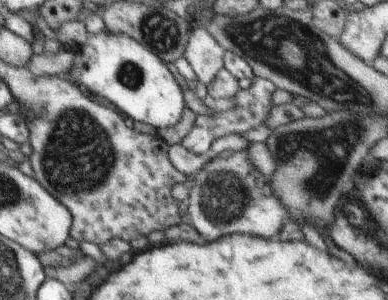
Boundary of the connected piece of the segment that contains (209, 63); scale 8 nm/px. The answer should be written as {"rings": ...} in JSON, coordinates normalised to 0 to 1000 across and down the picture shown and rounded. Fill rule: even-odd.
{"rings":[[[495,87],[474,190],[492,213],[508,267],[534,287],[559,240],[577,227],[577,180],[577,160],[570,160],[531,90]]]}

